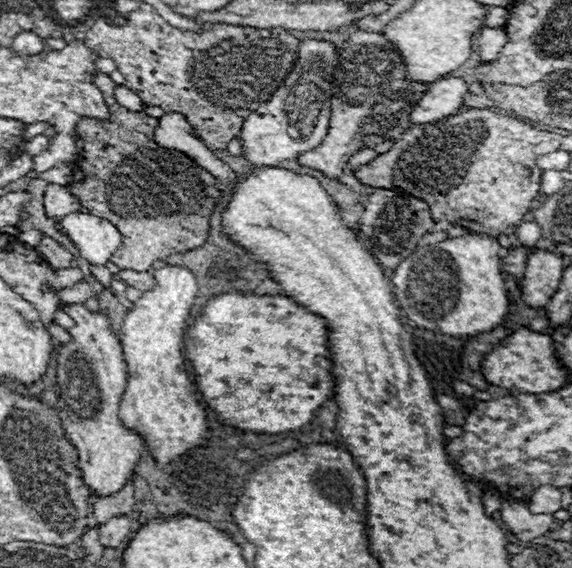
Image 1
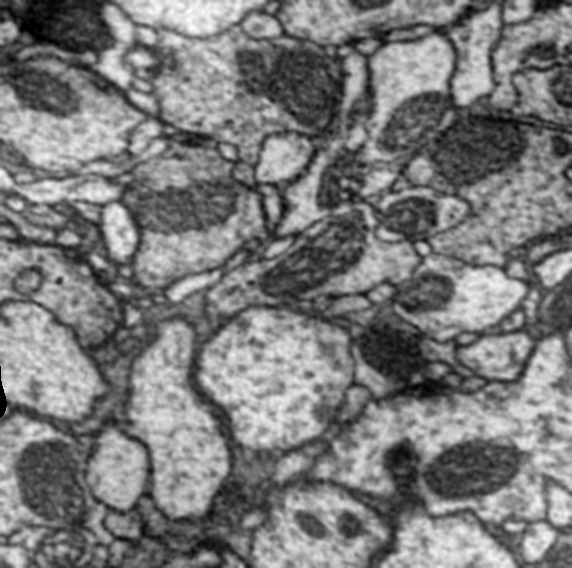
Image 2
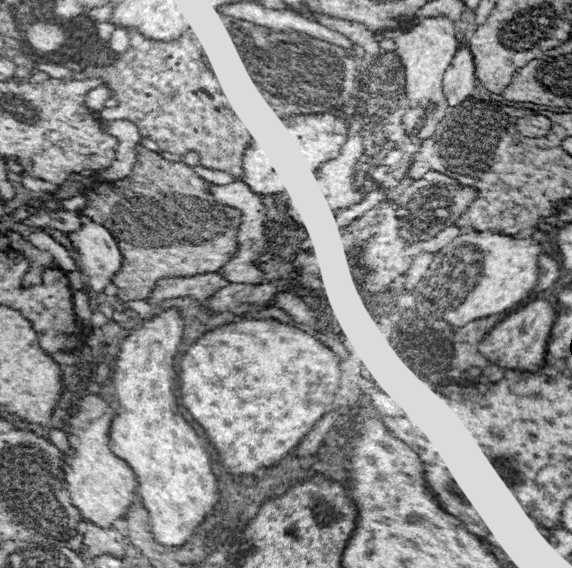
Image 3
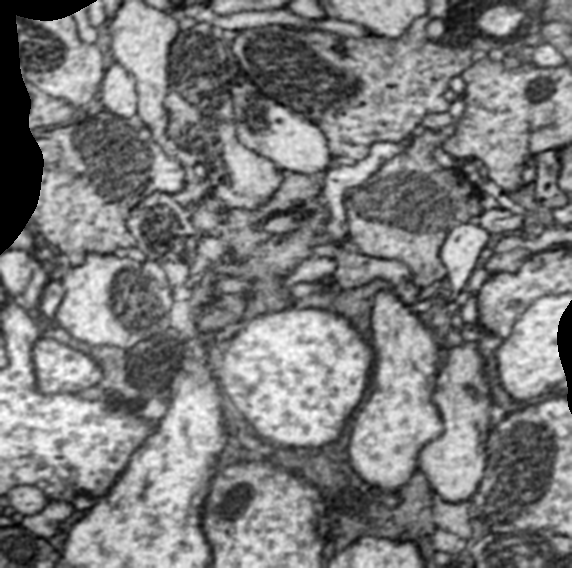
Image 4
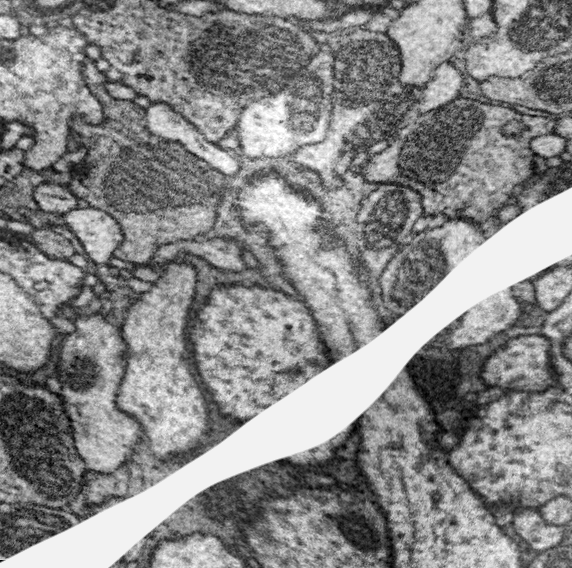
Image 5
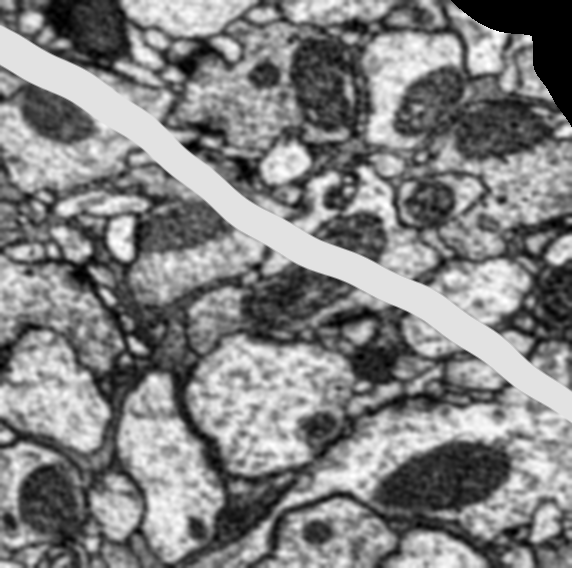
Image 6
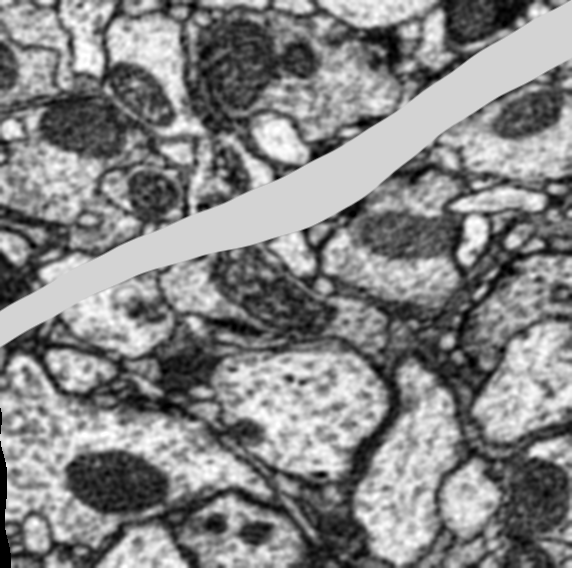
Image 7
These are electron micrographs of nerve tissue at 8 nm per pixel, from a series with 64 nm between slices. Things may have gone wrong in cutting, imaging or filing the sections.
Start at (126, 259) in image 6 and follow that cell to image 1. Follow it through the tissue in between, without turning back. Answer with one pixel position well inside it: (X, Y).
(97, 240)

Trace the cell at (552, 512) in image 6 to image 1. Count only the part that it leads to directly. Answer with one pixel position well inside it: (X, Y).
(546, 500)

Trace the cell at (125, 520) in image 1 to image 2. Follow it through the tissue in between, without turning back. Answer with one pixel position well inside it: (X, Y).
(118, 549)

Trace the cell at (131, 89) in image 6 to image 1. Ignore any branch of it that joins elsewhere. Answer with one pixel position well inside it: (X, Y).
(55, 87)

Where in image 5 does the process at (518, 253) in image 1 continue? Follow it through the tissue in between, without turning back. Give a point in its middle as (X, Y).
(524, 290)

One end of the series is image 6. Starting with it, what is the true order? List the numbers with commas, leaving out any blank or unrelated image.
6, 7, 2, 3, 4, 5, 1

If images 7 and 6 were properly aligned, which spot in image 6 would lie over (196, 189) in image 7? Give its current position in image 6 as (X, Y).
(380, 203)

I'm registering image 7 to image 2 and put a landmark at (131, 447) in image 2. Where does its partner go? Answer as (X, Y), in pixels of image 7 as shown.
(456, 470)

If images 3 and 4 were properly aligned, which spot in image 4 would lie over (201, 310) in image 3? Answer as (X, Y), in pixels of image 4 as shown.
(358, 302)

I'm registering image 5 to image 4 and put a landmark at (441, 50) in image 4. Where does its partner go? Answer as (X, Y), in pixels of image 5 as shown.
(112, 21)

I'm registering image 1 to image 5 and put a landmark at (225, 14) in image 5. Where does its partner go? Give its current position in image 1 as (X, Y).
(234, 31)

